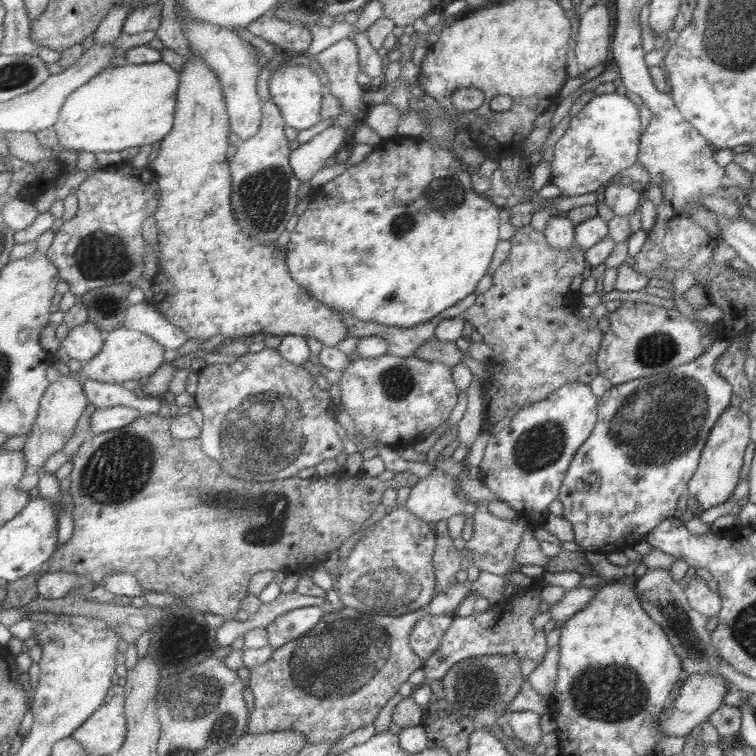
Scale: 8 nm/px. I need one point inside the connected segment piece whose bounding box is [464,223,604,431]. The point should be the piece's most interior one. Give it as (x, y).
(530, 319)

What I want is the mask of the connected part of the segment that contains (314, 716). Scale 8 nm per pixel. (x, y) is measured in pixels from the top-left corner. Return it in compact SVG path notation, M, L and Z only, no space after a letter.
M348 606L336 613L326 613L314 630L276 649L270 662L250 669L250 687L256 698L250 733L264 735L296 730L306 733L312 744L326 741L334 744L358 728L374 724L384 706L400 692L402 684L425 666L425 660L414 651L413 632L426 613L428 608L404 616L371 615Z

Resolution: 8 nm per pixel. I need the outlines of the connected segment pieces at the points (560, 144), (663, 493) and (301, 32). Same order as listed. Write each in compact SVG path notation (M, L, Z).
M598 94L571 118L564 135L554 145L551 162L551 182L558 186L563 197L597 192L598 188L612 182L618 172L637 163L642 128L638 111L636 104L622 94Z
M721 333L715 342L710 345L706 352L692 362L682 364L672 370L664 370L653 374L652 376L634 379L622 384L613 385L613 387L604 393L598 401L597 424L592 435L585 441L577 455L574 456L573 463L570 464L569 471L562 484L560 502L564 505L563 519L572 523L574 531L574 542L582 547L582 552L592 551L605 555L613 551L628 551L637 543L646 540L650 534L663 520L674 517L680 496L688 494L688 482L699 468L699 461L702 450L707 444L710 432L718 420L718 416L730 406L733 386L718 374L715 368L716 359L730 347L730 340Z
M275 14L262 16L249 29L253 34L272 41L291 54L306 54L315 39L310 26L281 20Z

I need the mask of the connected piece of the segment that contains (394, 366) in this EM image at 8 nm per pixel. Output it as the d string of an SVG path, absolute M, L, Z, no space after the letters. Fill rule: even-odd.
M416 355L360 357L340 380L342 405L366 438L394 448L414 447L452 418L461 391L454 373L454 367L442 361L424 360Z

